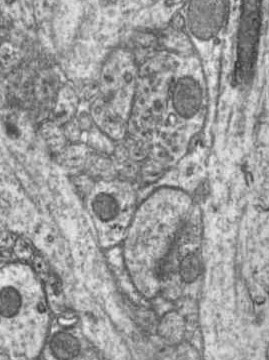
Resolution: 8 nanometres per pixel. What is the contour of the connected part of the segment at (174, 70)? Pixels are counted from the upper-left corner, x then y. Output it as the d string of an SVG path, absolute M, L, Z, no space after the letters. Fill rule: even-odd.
M159 47L139 64L132 111L126 121L128 135L140 143L147 158L158 162L167 170L175 166L188 153L192 137L202 131L207 104L207 86L199 56L195 52L177 53Z

